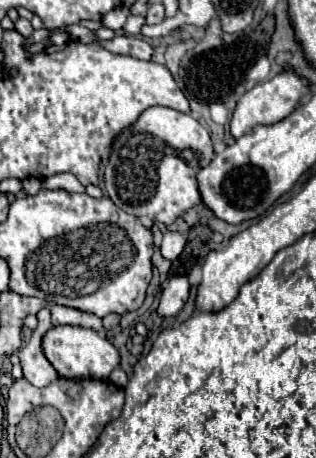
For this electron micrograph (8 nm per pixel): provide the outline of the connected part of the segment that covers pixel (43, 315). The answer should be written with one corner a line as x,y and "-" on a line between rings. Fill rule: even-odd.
44,308
38,312
38,328
32,332
30,342
24,348
20,348
20,352
18,352
22,370
24,370
24,378
36,388
44,388
58,378
58,372
48,362
48,358
44,356
44,350
42,350
42,336
50,328
52,328
50,310

